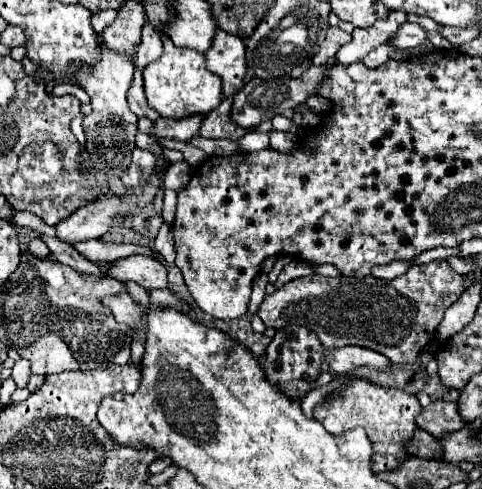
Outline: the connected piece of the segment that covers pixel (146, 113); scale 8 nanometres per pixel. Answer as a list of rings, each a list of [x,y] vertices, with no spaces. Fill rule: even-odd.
[[[135,69],[135,75],[133,75],[133,85],[129,89],[129,109],[137,115],[137,117],[147,117],[151,121],[157,121],[159,115],[155,109],[151,109],[147,105],[147,97],[145,97],[145,91],[143,91],[143,75],[139,69]]]

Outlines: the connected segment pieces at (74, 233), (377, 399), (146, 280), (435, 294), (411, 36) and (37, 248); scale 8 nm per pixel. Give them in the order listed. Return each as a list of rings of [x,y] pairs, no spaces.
[[[153,177],[143,189],[137,189],[137,191],[133,191],[133,193],[127,191],[123,201],[119,201],[119,197],[115,197],[115,195],[109,193],[109,195],[103,197],[103,199],[97,199],[97,201],[93,201],[93,203],[89,203],[89,205],[83,205],[83,207],[81,207],[79,211],[74,212],[69,219],[61,221],[61,225],[55,227],[57,237],[59,237],[61,241],[69,243],[69,245],[75,245],[75,243],[79,243],[79,241],[97,239],[97,237],[101,237],[103,233],[107,233],[107,229],[111,229],[111,227],[129,227],[129,229],[133,229],[133,231],[137,231],[137,233],[141,233],[141,235],[145,235],[145,237],[153,237],[153,239],[155,239],[159,227],[163,225],[163,219],[157,217],[155,211],[153,211],[153,195],[155,195],[157,189],[161,189],[161,187],[163,187],[163,179]]]
[[[351,379],[347,389],[335,391],[335,399],[329,407],[317,405],[315,419],[333,435],[341,435],[353,427],[365,427],[369,439],[373,441],[373,461],[375,471],[395,471],[405,459],[409,459],[407,445],[413,441],[413,433],[417,429],[417,415],[421,413],[421,405],[415,395],[409,395],[401,389],[385,389],[373,385],[365,379]]]
[[[131,255],[117,259],[113,265],[109,265],[107,275],[121,283],[135,281],[147,291],[167,287],[167,267],[161,261],[145,255]]]
[[[437,259],[427,265],[413,265],[405,275],[391,281],[373,275],[361,277],[361,281],[323,275],[299,277],[273,295],[267,295],[257,313],[263,323],[273,329],[301,325],[315,331],[327,351],[359,345],[389,357],[393,363],[415,363],[423,347],[435,341],[437,325],[445,309],[451,307],[463,291],[465,275],[453,271],[445,259]]]
[[[405,23],[401,25],[397,37],[391,41],[391,45],[399,47],[399,49],[407,49],[407,47],[419,47],[419,45],[429,45],[429,39],[427,39],[427,31],[417,25],[417,23]]]
[[[35,237],[30,241],[28,251],[37,258],[44,258],[50,254],[47,245],[38,237]]]

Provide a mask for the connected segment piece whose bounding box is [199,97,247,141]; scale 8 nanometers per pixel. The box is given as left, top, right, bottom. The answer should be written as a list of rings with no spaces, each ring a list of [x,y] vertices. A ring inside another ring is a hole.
[[[225,97],[221,101],[221,105],[217,109],[213,109],[201,125],[201,137],[209,137],[209,139],[231,139],[231,141],[239,141],[247,129],[241,129],[239,125],[233,125],[233,121],[229,121],[229,109],[231,109],[231,97]]]

